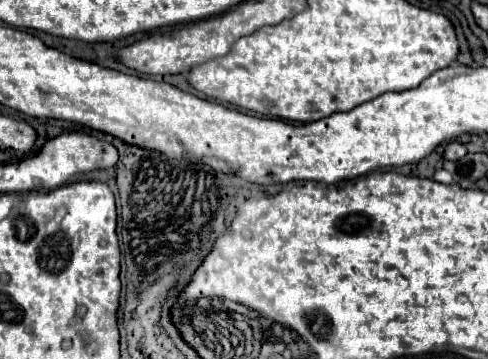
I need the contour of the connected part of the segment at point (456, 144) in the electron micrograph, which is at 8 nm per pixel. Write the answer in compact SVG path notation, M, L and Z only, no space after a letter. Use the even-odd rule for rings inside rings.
M453 141L447 145L447 151L445 151L445 161L459 161L463 155L467 153L465 145L461 141Z

